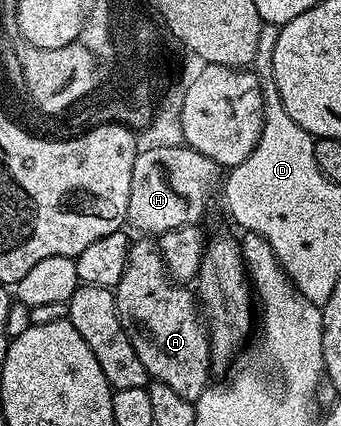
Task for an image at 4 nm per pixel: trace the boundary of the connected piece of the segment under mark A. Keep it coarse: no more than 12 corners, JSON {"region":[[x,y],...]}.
{"region":[[132,244],[123,329],[150,380],[195,401],[210,386],[195,299],[157,303],[158,244]]}

